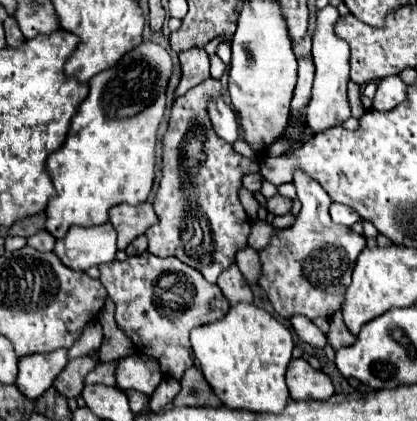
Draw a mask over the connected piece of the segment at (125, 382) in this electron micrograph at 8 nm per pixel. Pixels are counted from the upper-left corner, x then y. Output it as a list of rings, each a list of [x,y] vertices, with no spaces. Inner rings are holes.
[[[134,354],[122,358],[116,368],[116,380],[120,390],[138,390],[142,394],[152,394],[162,382],[162,372],[158,362],[146,354]]]

